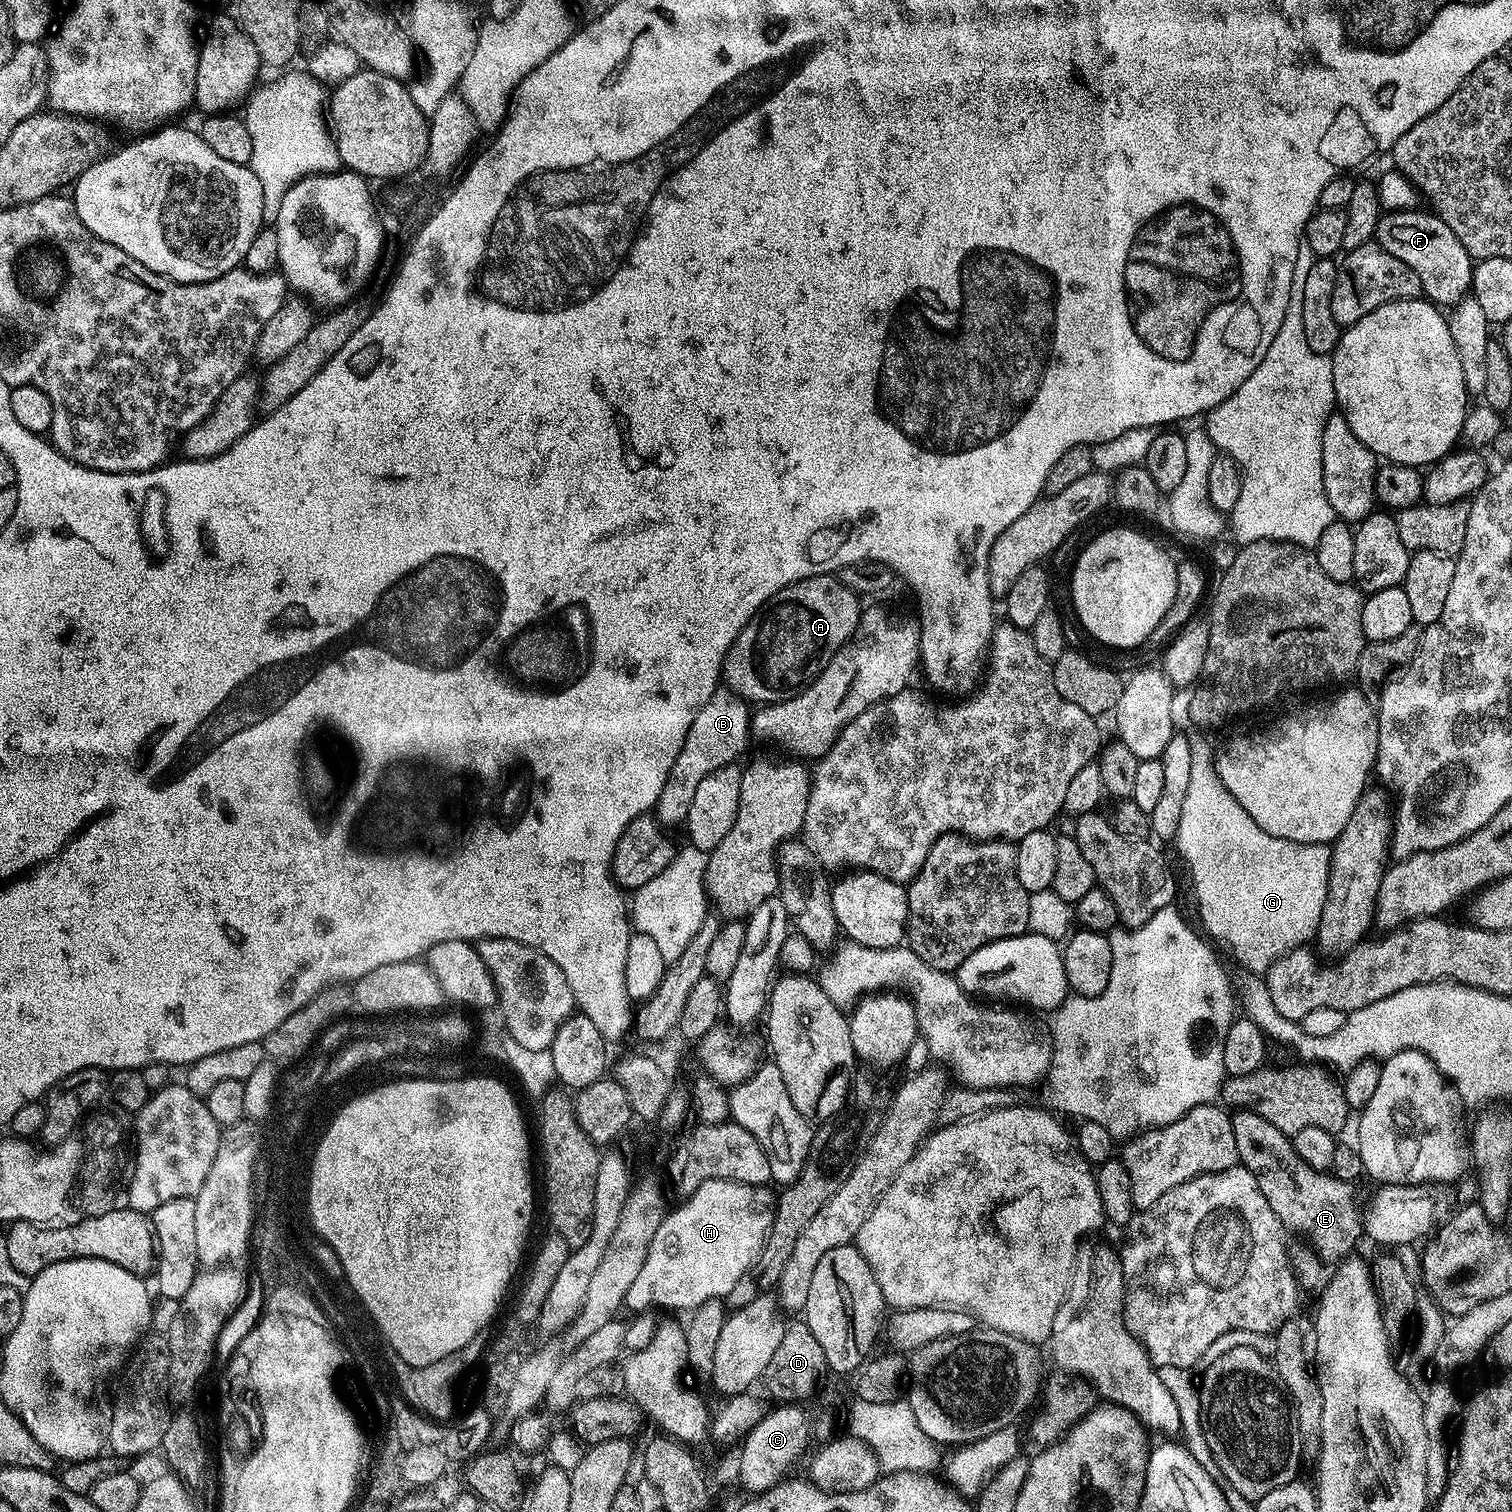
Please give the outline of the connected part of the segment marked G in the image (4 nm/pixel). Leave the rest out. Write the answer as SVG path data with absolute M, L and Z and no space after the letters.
M1176 690L1170 702L1173 729L1183 730L1182 735L1190 744L1190 786L1186 790L1186 802L1182 802L1182 822L1174 844L1180 847L1192 871L1196 904L1200 907L1200 920L1205 928L1203 931L1213 941L1221 940L1236 955L1241 969L1264 974L1279 956L1286 956L1295 948L1307 945L1315 937L1322 918L1322 906L1326 906L1328 901L1332 849L1327 844L1299 844L1286 838L1274 838L1266 834L1266 830L1262 830L1262 826L1258 826L1258 822L1254 822L1242 806L1238 806L1230 790L1222 786L1222 778L1216 773L1214 751L1204 741L1200 733L1203 731L1193 726L1190 718L1191 697L1191 691Z

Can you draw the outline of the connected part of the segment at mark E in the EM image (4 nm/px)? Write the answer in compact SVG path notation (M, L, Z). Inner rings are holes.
M1236 1110L1231 1113L1232 1125L1234 1126L1234 1146L1236 1147L1236 1159L1246 1170L1250 1170L1250 1174L1254 1174L1254 1182L1258 1182L1258 1190L1262 1190L1262 1195L1265 1196L1266 1202L1270 1202L1270 1210L1274 1210L1274 1214L1278 1214L1278 1218L1282 1223L1284 1223L1285 1229L1289 1233L1292 1232L1296 1236L1301 1236L1310 1247L1316 1251L1316 1256L1312 1256L1308 1260L1308 1256L1304 1252L1295 1253L1294 1256L1294 1268L1297 1273L1304 1272L1304 1277L1301 1275L1298 1280L1299 1287L1304 1288L1316 1288L1315 1290L1323 1289L1326 1280L1324 1276L1324 1268L1320 1264L1332 1264L1331 1266L1339 1265L1340 1261L1349 1259L1349 1256L1353 1253L1351 1252L1352 1247L1356 1244L1356 1239L1361 1239L1362 1236L1362 1220L1358 1215L1358 1208L1356 1212L1356 1200L1352 1197L1353 1185L1346 1181L1340 1180L1333 1174L1329 1174L1327 1171L1321 1170L1319 1168L1311 1168L1306 1162L1302 1162L1302 1158L1294 1150L1290 1137L1286 1135L1282 1130L1278 1130L1278 1126L1273 1126L1271 1122L1266 1122L1266 1118L1262 1118L1258 1114L1249 1112L1247 1110Z

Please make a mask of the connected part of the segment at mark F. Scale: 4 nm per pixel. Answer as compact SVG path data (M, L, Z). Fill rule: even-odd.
M1403 210L1384 212L1376 227L1375 243L1381 244L1394 258L1406 262L1418 274L1421 293L1437 306L1456 304L1472 287L1472 255L1458 242L1454 230L1431 211Z

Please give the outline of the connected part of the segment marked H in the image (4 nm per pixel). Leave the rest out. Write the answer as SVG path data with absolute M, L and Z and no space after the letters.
M711 1180L710 1182L702 1182L702 1186L698 1186L698 1190L694 1190L694 1194L687 1197L676 1209L669 1211L665 1215L662 1226L658 1226L658 1234L654 1234L654 1242L650 1242L650 1254L646 1254L646 1262L642 1262L642 1270L638 1274L638 1278L634 1278L634 1282L630 1285L630 1290L624 1299L625 1305L630 1309L633 1308L633 1313L640 1314L645 1310L657 1304L660 1308L685 1308L691 1310L697 1308L702 1302L707 1300L719 1300L727 1298L730 1290L734 1290L734 1285L738 1283L738 1278L742 1278L742 1274L746 1274L746 1270L750 1270L752 1265L760 1257L760 1251L764 1249L764 1243L768 1237L768 1232L772 1228L774 1222L774 1214L776 1213L776 1202L778 1199L777 1193L771 1192L771 1187L763 1184L743 1184L742 1182L734 1182L733 1180Z

